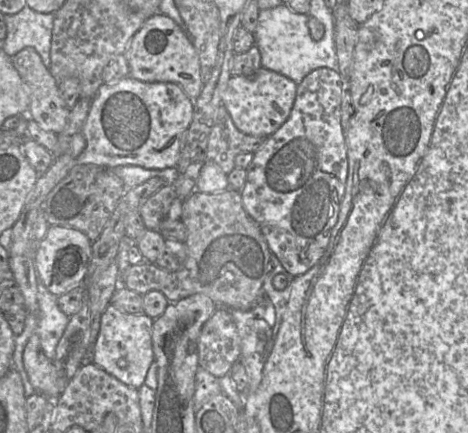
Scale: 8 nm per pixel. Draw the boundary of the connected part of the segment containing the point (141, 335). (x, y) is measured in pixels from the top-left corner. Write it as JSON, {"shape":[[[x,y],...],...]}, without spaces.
{"shape":[[[110,304],[101,316],[99,333],[93,346],[92,363],[128,386],[136,389],[141,387],[154,363],[153,321],[146,314],[129,314]]]}

